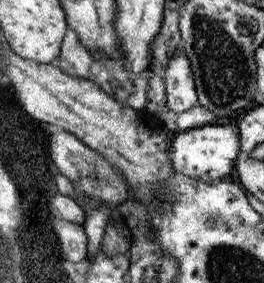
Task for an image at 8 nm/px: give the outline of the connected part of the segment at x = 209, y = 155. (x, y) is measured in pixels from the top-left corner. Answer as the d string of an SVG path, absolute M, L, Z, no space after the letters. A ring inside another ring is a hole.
M208 124L176 134L173 144L174 168L182 175L208 184L233 177L241 140L237 126Z

